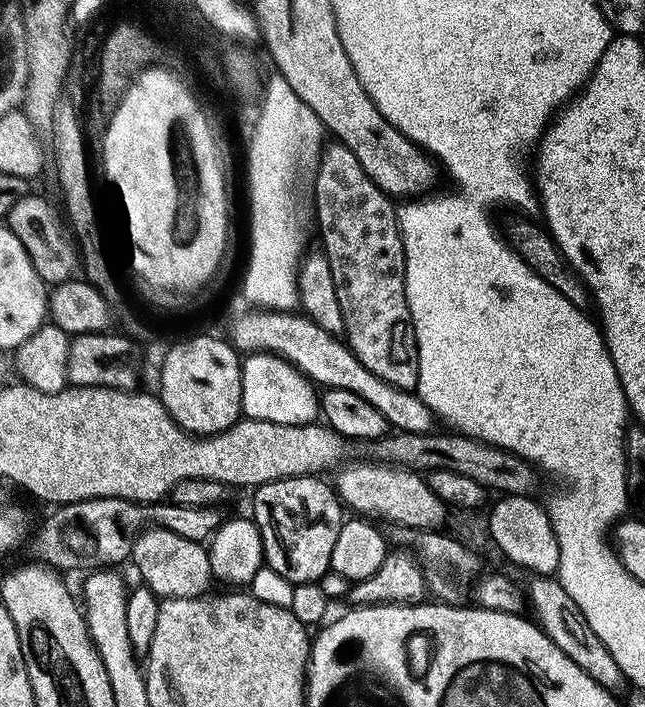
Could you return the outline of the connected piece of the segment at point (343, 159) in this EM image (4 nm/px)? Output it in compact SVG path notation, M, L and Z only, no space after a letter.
M332 142L321 154L320 165L316 168L316 220L320 223L324 257L330 262L330 274L334 274L334 290L338 290L338 306L342 306L343 335L348 347L358 362L370 370L370 374L376 374L395 388L415 389L420 359L414 322L406 298L404 243L400 237L398 208L393 197L387 196L368 177L358 158L354 158L348 147L339 142Z

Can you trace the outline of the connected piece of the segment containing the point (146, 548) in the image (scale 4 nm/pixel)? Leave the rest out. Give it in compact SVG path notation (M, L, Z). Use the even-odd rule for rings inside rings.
M148 526L140 533L140 537L132 543L131 563L136 563L136 568L140 571L143 587L150 589L158 598L194 598L205 595L209 591L208 583L213 583L212 567L208 550L204 544L195 544L178 534L174 534L165 528Z

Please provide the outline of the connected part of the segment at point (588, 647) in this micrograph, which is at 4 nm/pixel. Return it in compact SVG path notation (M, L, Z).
M532 576L529 581L528 588L526 587L526 604L529 609L532 607L531 619L540 625L550 642L554 642L554 646L558 646L558 650L562 650L562 654L566 654L566 658L574 662L574 666L582 666L582 670L586 670L586 674L590 674L590 678L594 678L594 682L604 688L616 690L619 684L623 685L625 678L618 662L614 662L614 654L610 654L610 650L602 646L602 638L598 638L594 630L590 630L582 610L578 610L578 602L574 602L574 598L566 594L559 579Z

